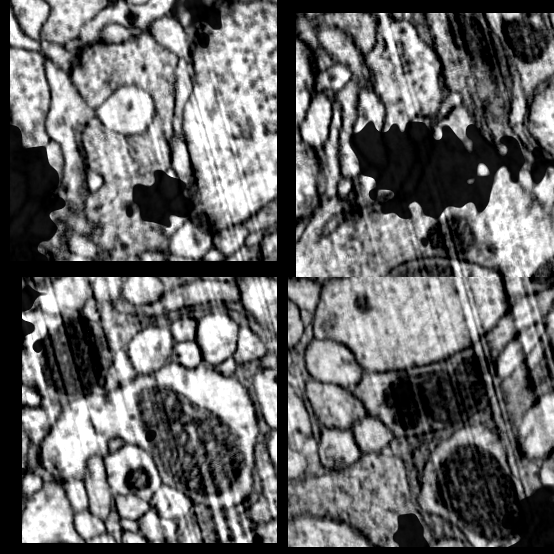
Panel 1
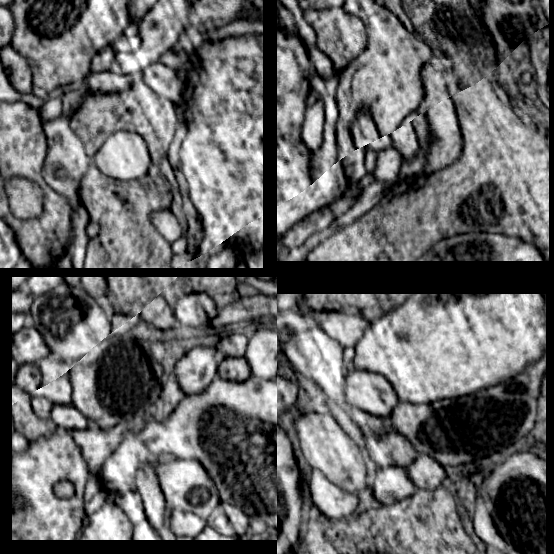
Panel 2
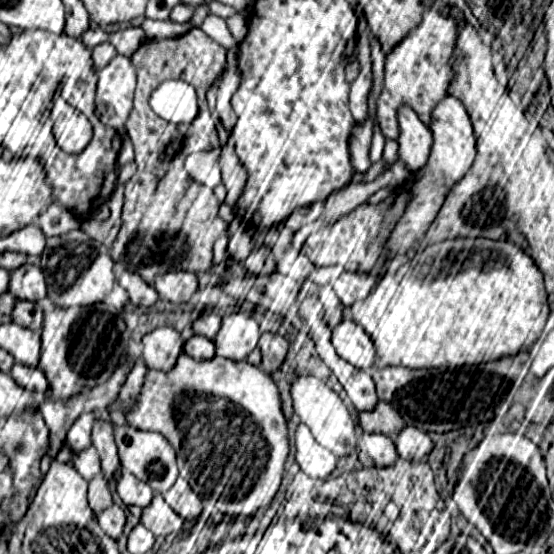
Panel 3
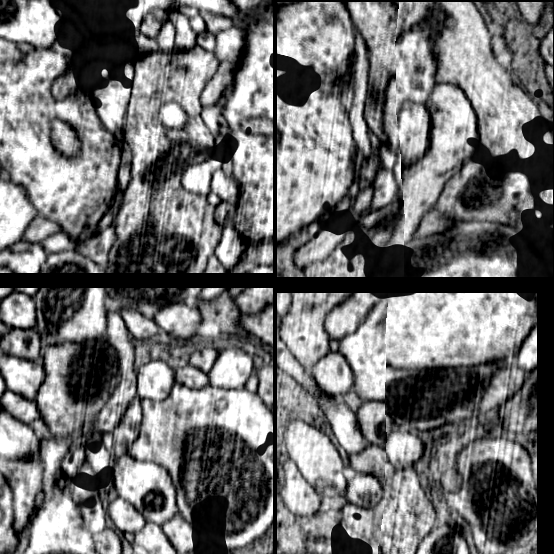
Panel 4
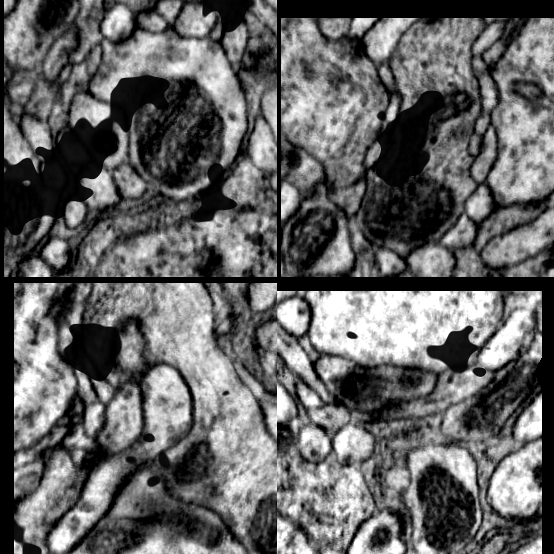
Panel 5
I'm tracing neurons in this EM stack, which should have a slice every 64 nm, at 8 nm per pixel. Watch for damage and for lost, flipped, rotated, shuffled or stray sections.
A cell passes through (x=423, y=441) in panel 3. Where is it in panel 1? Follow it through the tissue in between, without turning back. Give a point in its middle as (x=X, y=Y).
(x=371, y=434)

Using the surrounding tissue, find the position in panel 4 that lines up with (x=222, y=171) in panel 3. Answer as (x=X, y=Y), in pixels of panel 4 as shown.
(x=217, y=184)

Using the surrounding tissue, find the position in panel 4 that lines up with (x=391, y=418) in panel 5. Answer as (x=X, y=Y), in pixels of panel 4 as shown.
(x=443, y=424)

